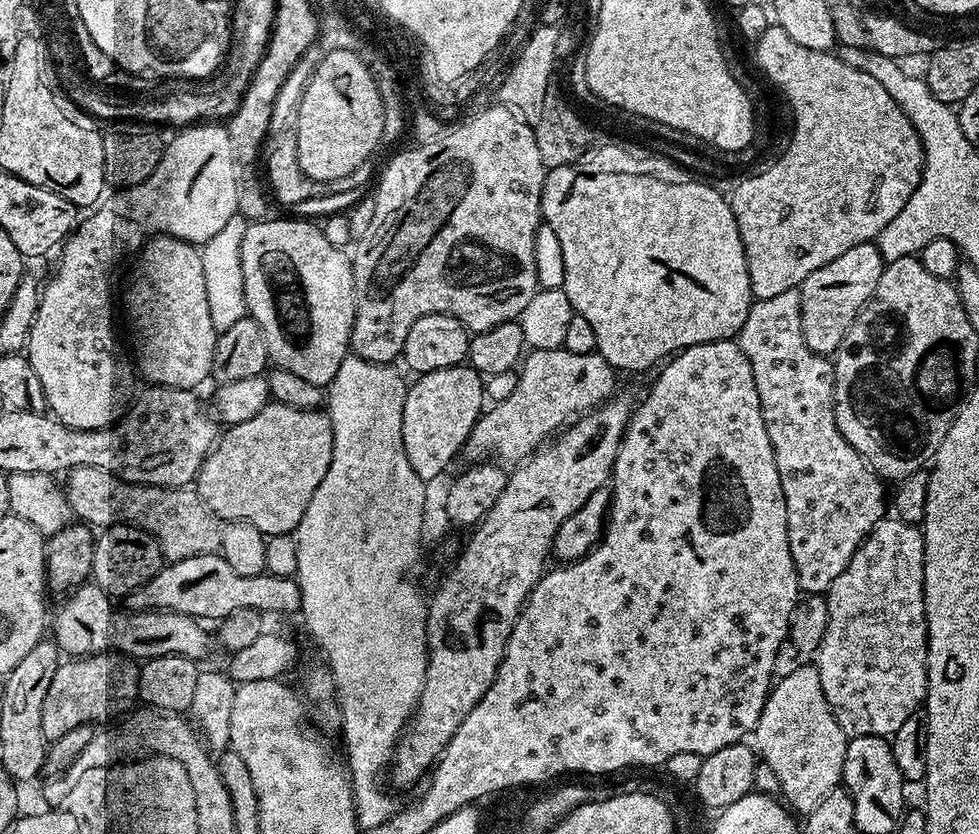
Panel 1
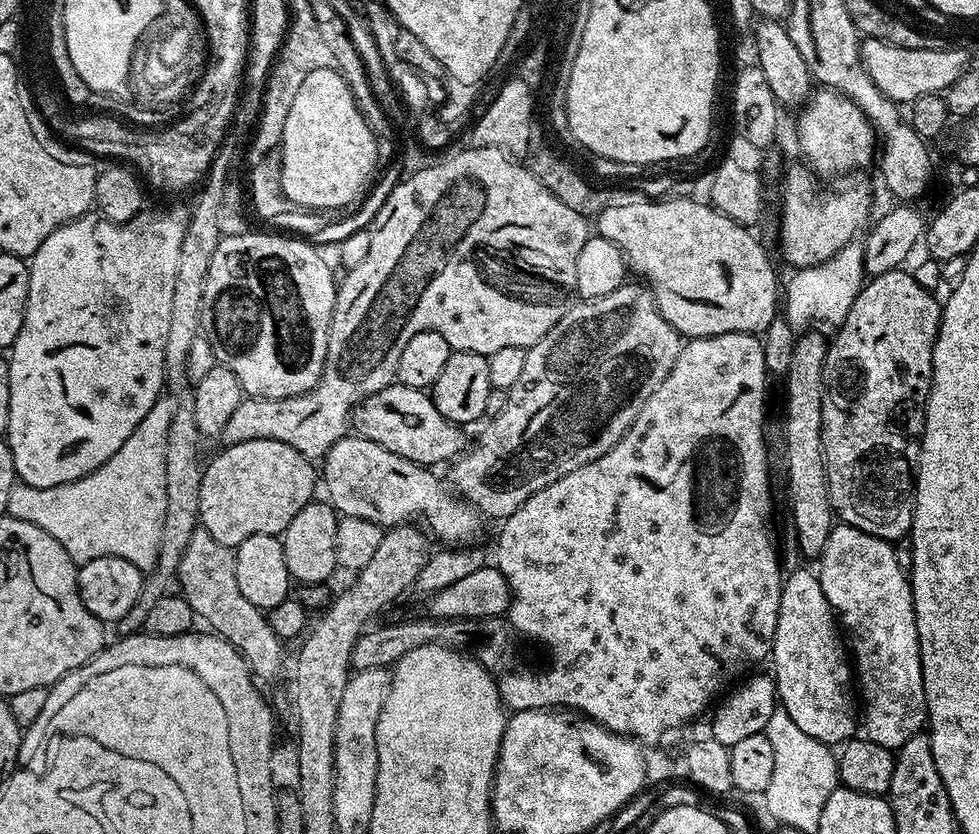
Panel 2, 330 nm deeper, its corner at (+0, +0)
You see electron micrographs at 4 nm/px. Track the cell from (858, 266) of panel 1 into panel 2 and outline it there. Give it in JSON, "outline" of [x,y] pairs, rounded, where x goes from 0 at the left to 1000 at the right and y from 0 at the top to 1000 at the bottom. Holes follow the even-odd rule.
{"outline":[[[826,396],[812,404],[813,414],[803,452],[805,471],[801,475],[801,561],[805,565],[805,604],[809,608],[813,652],[819,665],[829,669],[838,668],[852,631],[848,564],[842,556],[840,540],[842,430],[847,414],[842,400],[838,396]]]}

